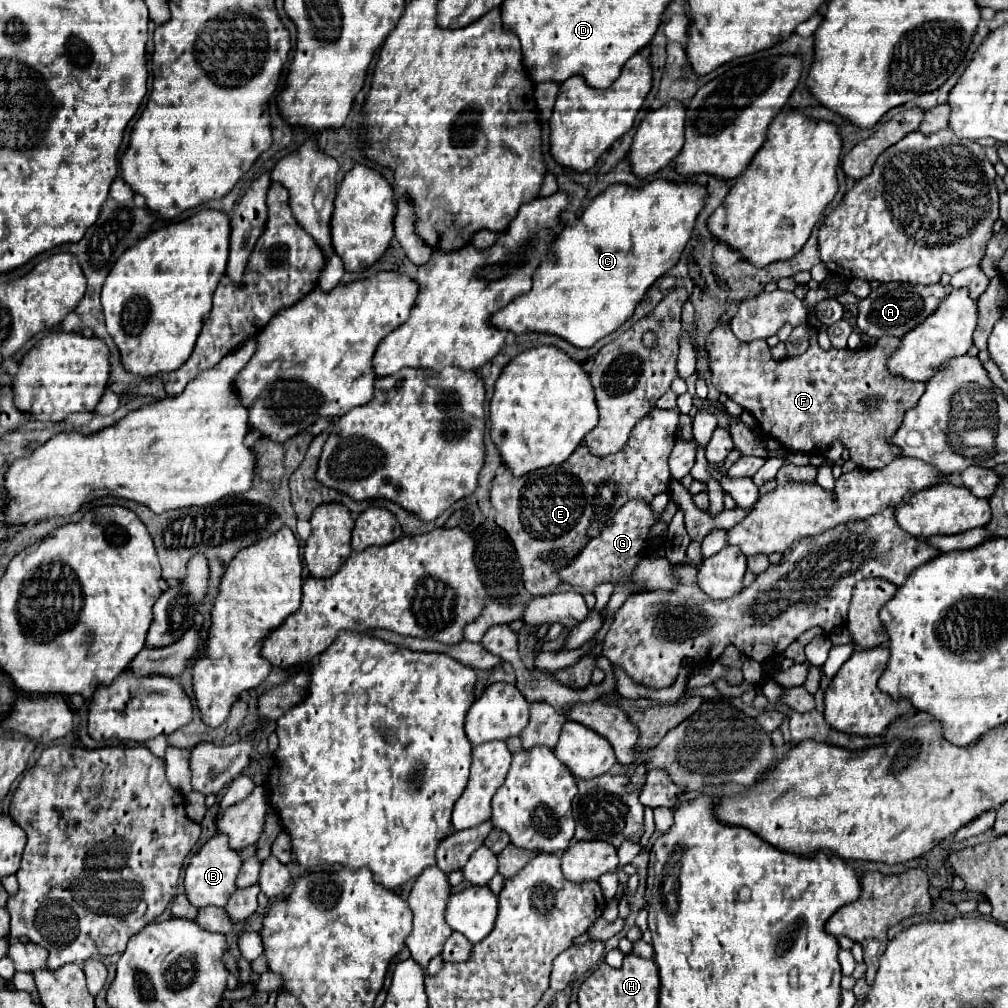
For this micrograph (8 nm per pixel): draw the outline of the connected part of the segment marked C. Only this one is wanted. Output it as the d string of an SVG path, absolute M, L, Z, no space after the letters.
M655 179L643 187L631 187L615 183L607 187L593 203L583 211L575 225L565 227L553 243L553 259L545 259L533 275L533 287L529 293L519 295L499 313L493 313L491 323L499 329L507 329L515 335L541 331L563 337L575 347L593 347L599 339L619 329L641 303L647 289L663 277L679 261L687 241L691 239L697 215L707 203L707 187L699 183L675 183L667 179Z

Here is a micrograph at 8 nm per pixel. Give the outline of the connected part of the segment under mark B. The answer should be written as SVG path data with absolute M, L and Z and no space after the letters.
M223 833L211 837L189 861L189 867L185 871L185 893L191 901L191 905L195 907L223 907L229 897L237 891L237 875L241 871L241 855L239 851L229 847L229 837L225 837Z

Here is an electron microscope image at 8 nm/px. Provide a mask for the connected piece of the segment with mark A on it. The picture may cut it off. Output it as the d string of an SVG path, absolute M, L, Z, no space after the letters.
M883 283L877 289L871 291L869 297L861 299L857 303L859 317L857 325L863 333L871 337L883 337L883 335L895 335L903 337L905 333L913 331L921 321L925 321L941 303L941 299L949 293L947 287L941 283L935 285L913 285L913 283Z

